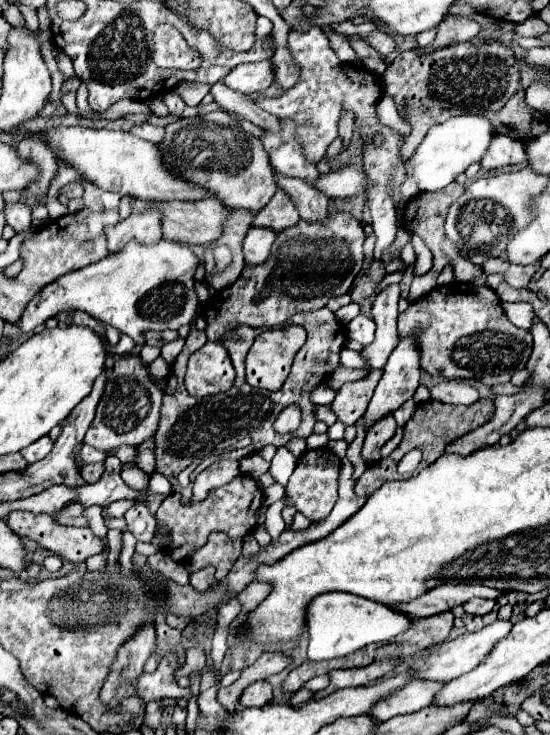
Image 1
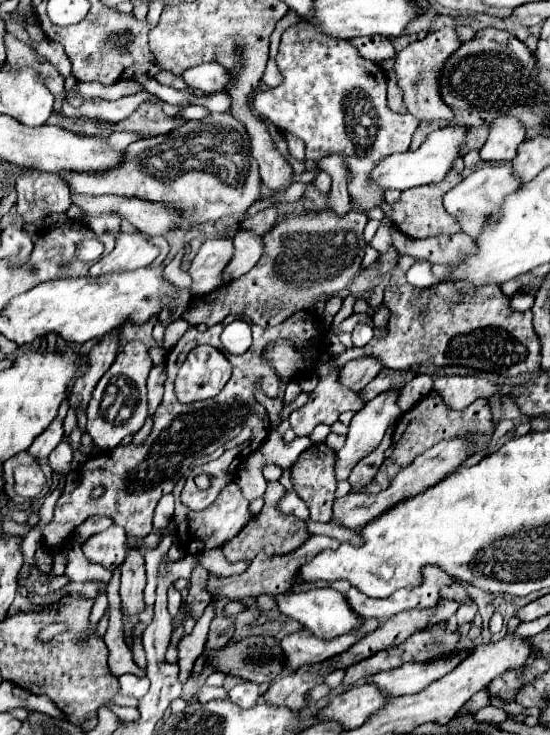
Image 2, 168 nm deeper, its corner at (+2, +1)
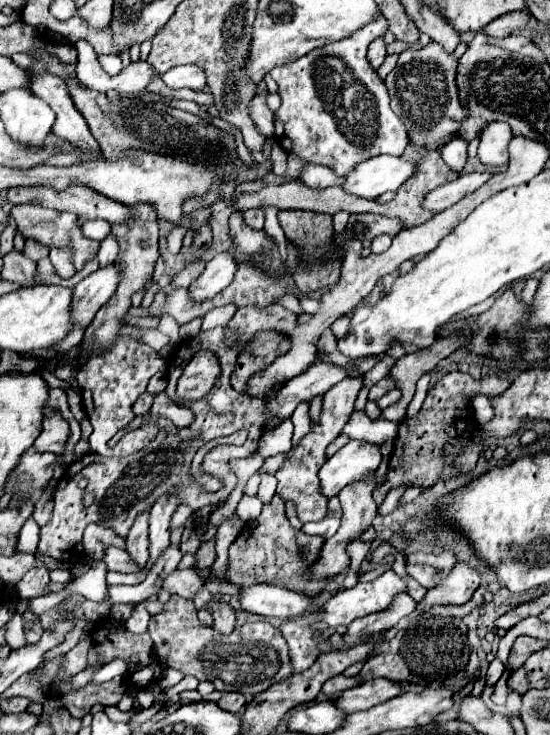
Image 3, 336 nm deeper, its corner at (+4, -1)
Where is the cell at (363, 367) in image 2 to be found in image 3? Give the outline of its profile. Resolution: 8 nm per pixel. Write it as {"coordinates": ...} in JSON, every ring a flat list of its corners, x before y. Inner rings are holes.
{"coordinates":[[345,377,341,383,331,387,323,395,323,409,321,409,319,425,311,425,311,433,305,435,299,445,291,447,283,467,275,473,275,477,279,481,277,483,277,493,285,501,291,499,297,505,297,517,299,517,301,523,321,521,327,515,327,501,329,499,325,499,325,495,321,493,321,483,319,483,317,473,323,467,323,463,327,461,327,455,325,455,327,445,341,433,343,425,347,423,349,415,353,413,353,403,355,403,361,389,363,389,363,377]]}

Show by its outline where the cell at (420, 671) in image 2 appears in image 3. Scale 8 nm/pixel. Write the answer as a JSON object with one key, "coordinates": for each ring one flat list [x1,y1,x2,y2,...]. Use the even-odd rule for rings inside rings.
{"coordinates":[[371,679,365,681,357,687,351,687,347,691,343,691,337,697,337,705,341,705,341,709,345,709,347,713,355,713,361,709,371,709,391,697,397,697,403,693,403,687,397,681,391,679]]}

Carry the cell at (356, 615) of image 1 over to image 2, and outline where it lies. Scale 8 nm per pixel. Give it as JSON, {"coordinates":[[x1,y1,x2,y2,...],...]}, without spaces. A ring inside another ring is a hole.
{"coordinates":[[317,587,303,593,279,593,275,595,275,603,281,613,289,615,291,619,297,619,319,639,335,639,339,635,347,635,355,631,355,627,361,623,361,619,351,611,351,607,347,607,347,599,331,587]]}

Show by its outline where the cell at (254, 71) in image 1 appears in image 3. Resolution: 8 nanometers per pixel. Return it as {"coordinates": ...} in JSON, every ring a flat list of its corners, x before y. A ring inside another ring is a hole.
{"coordinates":[[181,65,181,67,173,67,171,71,163,73,161,79,165,81,167,87,171,89,193,89,193,91,203,91,203,87,207,85,207,77,205,77,205,69,199,69,197,65]]}

